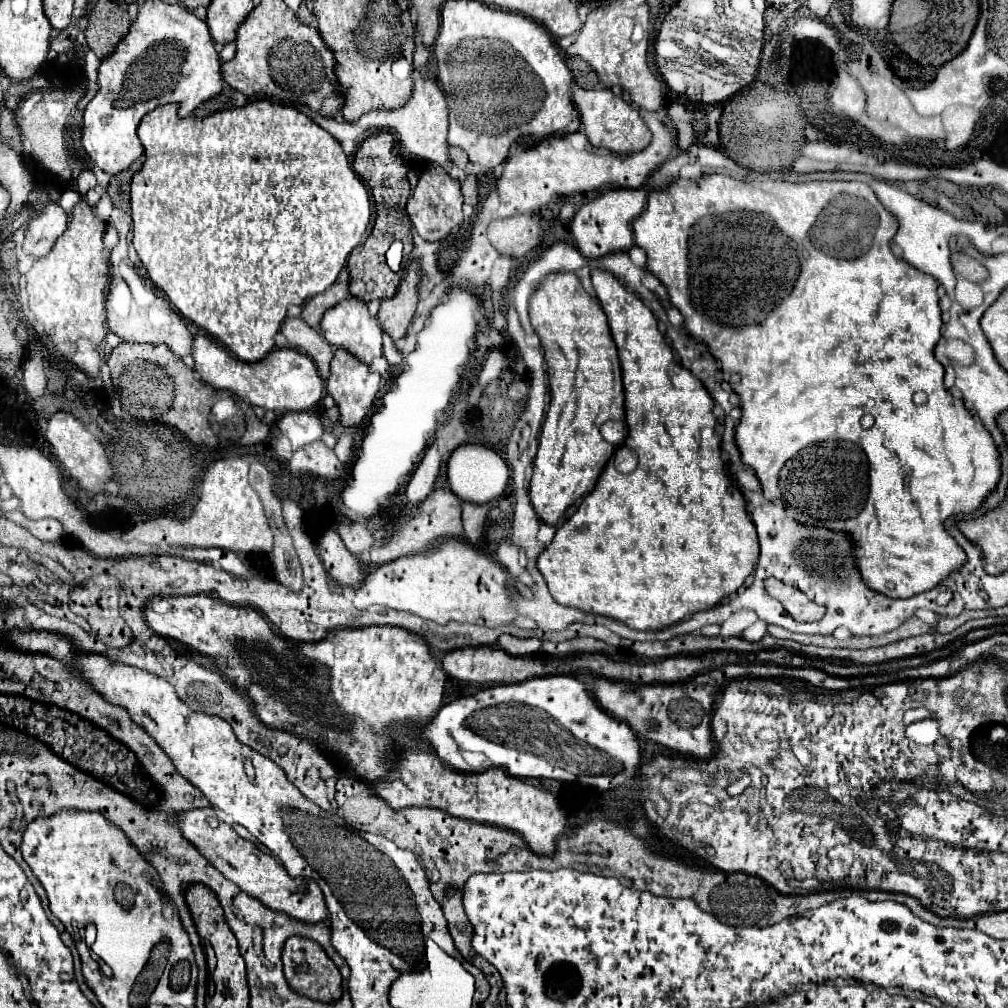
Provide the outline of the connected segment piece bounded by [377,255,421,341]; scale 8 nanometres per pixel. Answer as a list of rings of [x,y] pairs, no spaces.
[[[411,255],[407,273],[397,293],[391,299],[381,301],[381,309],[377,315],[383,331],[387,331],[393,341],[397,341],[407,333],[407,327],[415,315],[415,307],[419,301],[419,293],[417,293],[419,281],[421,281],[421,265],[419,265],[419,259]]]

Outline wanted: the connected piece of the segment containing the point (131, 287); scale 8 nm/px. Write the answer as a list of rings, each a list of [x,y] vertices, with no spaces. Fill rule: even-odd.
[[[111,253],[111,287],[107,295],[107,325],[109,329],[131,343],[151,343],[151,345],[167,345],[177,357],[191,353],[193,335],[187,329],[185,319],[167,303],[167,297],[161,289],[153,287],[149,277],[143,277],[139,269],[133,269],[127,253]]]

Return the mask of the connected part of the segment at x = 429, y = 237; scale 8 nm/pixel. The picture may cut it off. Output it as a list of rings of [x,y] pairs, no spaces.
[[[429,167],[421,177],[419,183],[407,203],[407,213],[415,225],[415,229],[419,231],[419,235],[425,241],[439,241],[443,239],[453,227],[457,227],[463,221],[463,213],[461,213],[461,205],[463,205],[463,195],[461,195],[461,185],[457,179],[453,179],[449,173],[445,173],[445,169],[441,167]]]

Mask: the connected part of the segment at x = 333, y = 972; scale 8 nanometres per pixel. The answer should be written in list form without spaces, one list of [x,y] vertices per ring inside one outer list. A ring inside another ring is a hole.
[[[289,937],[285,941],[285,947],[283,947],[283,971],[285,971],[285,979],[289,981],[289,985],[297,993],[301,993],[305,997],[311,997],[311,999],[317,999],[317,1001],[323,1001],[323,1003],[329,1003],[329,1001],[335,1001],[337,997],[341,997],[343,979],[341,979],[339,969],[323,953],[321,945],[317,945],[311,939]]]

